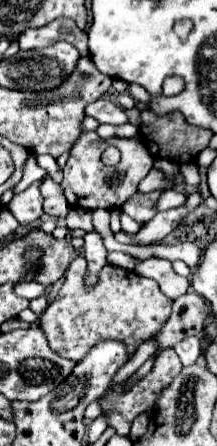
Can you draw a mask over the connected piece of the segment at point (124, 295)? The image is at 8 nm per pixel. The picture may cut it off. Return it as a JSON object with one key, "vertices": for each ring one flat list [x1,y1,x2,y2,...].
{"vertices":[[77,256,65,272,65,282,63,282,57,298,47,306,47,310,41,316,41,330,45,332,51,350,55,354,59,354,61,358,69,358,73,362,79,362,87,356,87,352,99,340,119,340,129,348,129,352,133,352,151,334,159,332,161,326,165,324,165,320,171,316,171,304,173,302,159,290,159,286,151,278,137,276,129,270,123,270,123,268,117,268,117,266,111,266,111,264,105,264,99,270,99,280,93,286,87,286,83,282,85,276,87,276,87,260,83,256]]}

